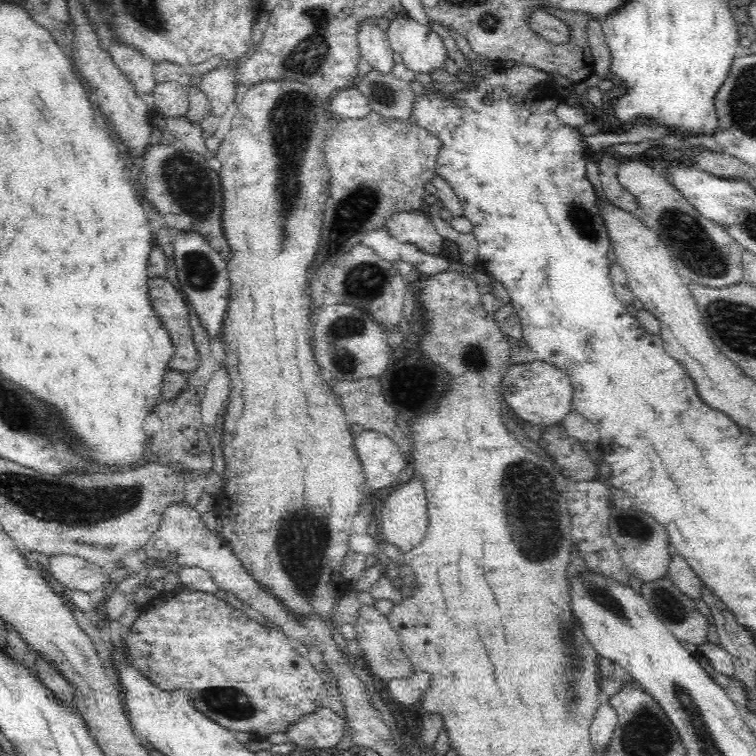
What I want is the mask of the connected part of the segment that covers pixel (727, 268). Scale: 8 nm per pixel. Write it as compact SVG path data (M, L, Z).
M621 159L616 176L618 182L635 196L641 212L639 220L664 243L685 281L712 288L743 282L743 246L720 224L704 218L666 178L644 161L629 159Z

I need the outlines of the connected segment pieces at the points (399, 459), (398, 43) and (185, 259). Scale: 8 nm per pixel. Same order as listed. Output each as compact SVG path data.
M363 430L354 440L354 448L362 462L365 484L371 490L395 484L396 476L406 466L400 447L385 434Z
M397 16L389 22L387 38L391 42L394 52L402 56L402 62L412 72L429 74L434 68L444 68L444 61L448 56L442 39L434 33L428 25L422 25L409 16Z
M180 232L173 241L174 266L182 296L187 298L188 306L196 311L202 327L210 336L221 338L222 321L229 301L230 280L226 270L226 261L222 255L212 249L200 234Z

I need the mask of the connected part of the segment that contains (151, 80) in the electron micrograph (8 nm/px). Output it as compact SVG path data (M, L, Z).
M120 43L110 45L107 51L114 64L132 83L136 95L153 94L157 82L153 73L154 63L149 58L144 57L138 49Z

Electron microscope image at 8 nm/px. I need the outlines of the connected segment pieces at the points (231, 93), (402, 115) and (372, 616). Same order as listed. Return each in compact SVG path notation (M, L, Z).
M234 60L222 62L219 66L201 75L200 89L208 97L210 105L212 105L212 113L216 114L219 119L226 113L228 108L236 99L236 70L237 67L232 66Z
M374 69L358 77L354 85L368 100L373 112L383 118L412 123L410 114L415 94L409 82L396 77L392 72L382 74Z
M362 605L354 628L357 633L356 641L362 652L360 660L369 664L370 672L387 682L392 678L411 676L414 668L401 648L399 635L393 630L390 621L386 617L374 607Z

